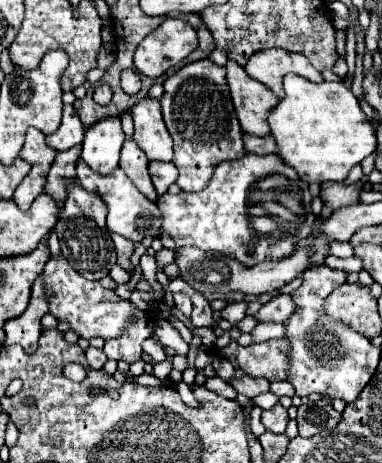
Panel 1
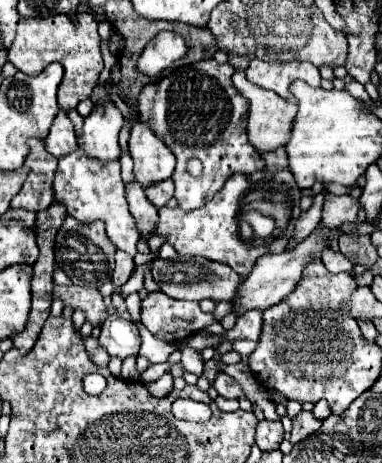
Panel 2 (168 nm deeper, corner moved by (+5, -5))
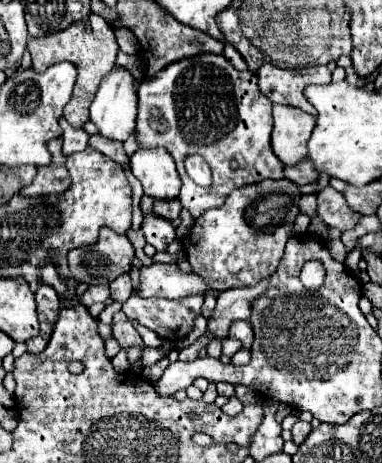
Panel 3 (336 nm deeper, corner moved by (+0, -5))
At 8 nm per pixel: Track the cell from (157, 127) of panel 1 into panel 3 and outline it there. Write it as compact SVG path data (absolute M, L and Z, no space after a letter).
M139 148L131 156L129 164L131 164L131 172L135 174L135 178L143 184L145 194L149 194L151 198L177 198L181 182L179 182L173 156L165 148Z

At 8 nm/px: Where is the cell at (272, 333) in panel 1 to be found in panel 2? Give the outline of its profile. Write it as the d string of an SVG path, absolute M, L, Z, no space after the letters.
M236 340L236 342L232 342L232 350L238 352L242 358L250 356L254 352L254 346L256 346L256 342L252 342L252 340Z

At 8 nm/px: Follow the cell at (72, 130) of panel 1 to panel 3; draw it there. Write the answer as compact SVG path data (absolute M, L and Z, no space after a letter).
M61 118L59 124L61 124L61 128L63 128L63 136L61 136L61 138L63 138L63 154L65 154L65 156L69 156L69 154L73 154L73 152L81 152L81 150L87 148L87 138L89 138L89 134L87 134L85 130L73 128L65 118Z

